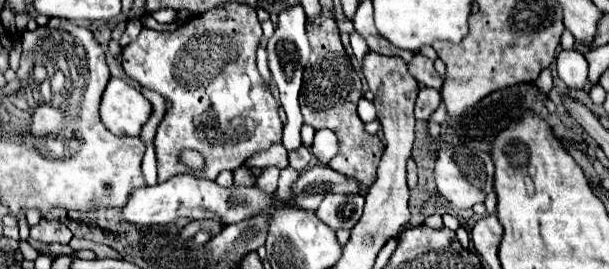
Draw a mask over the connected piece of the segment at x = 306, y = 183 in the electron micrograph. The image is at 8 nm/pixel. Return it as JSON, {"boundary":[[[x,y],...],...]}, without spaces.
{"boundary":[[[317,165],[301,173],[295,183],[295,203],[315,211],[327,193],[359,193],[359,181],[333,171],[329,165]]]}

